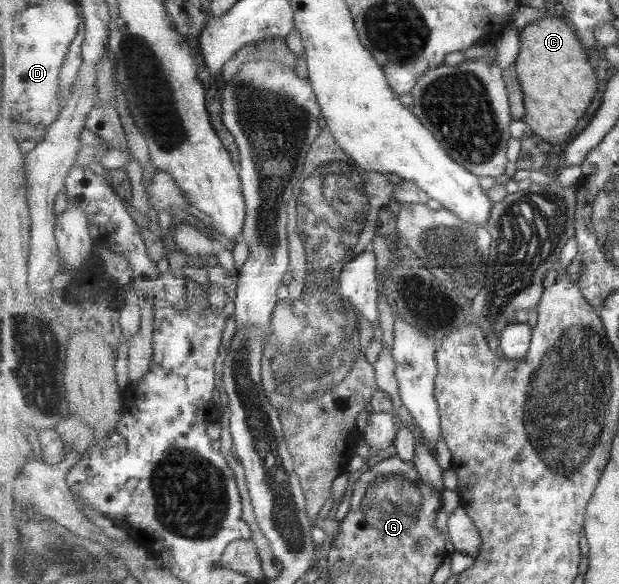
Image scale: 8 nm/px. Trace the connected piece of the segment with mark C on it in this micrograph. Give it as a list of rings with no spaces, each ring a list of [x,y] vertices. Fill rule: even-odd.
[[[544,16],[541,19],[530,21],[520,32],[521,49],[514,64],[517,77],[525,94],[526,116],[523,118],[525,124],[541,136],[547,143],[560,144],[566,142],[570,132],[576,128],[580,118],[586,114],[588,106],[592,104],[592,98],[598,92],[598,76],[588,62],[588,52],[578,36],[574,34],[564,18],[558,16]]]

